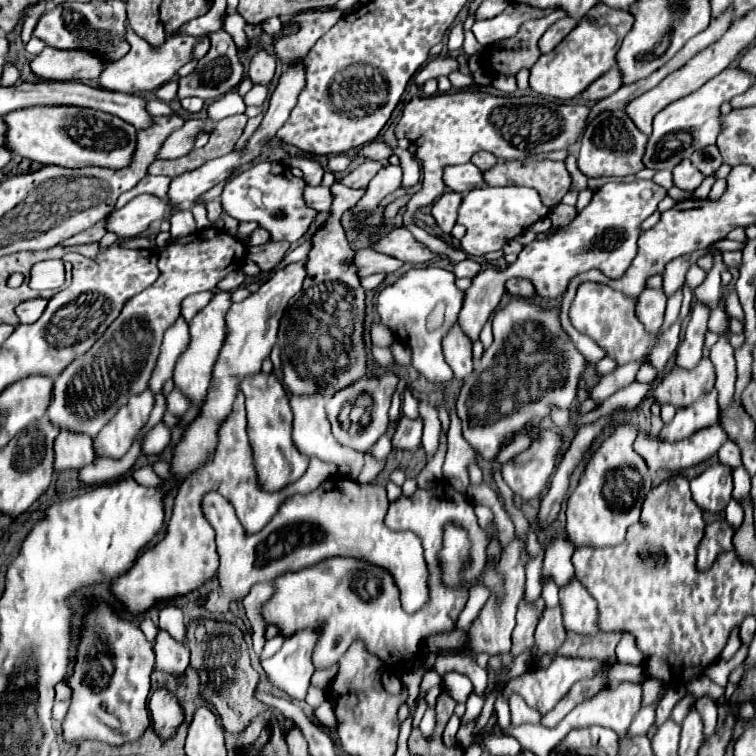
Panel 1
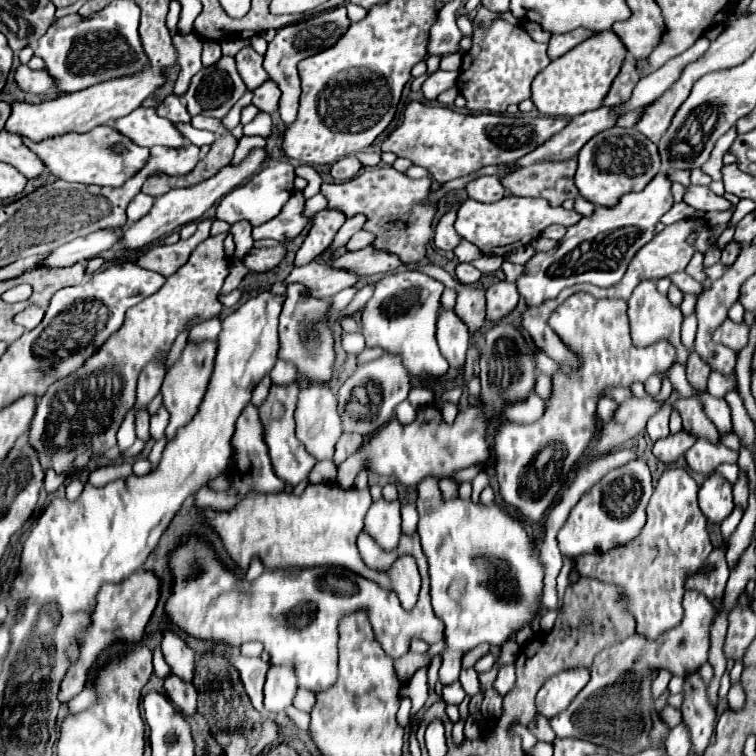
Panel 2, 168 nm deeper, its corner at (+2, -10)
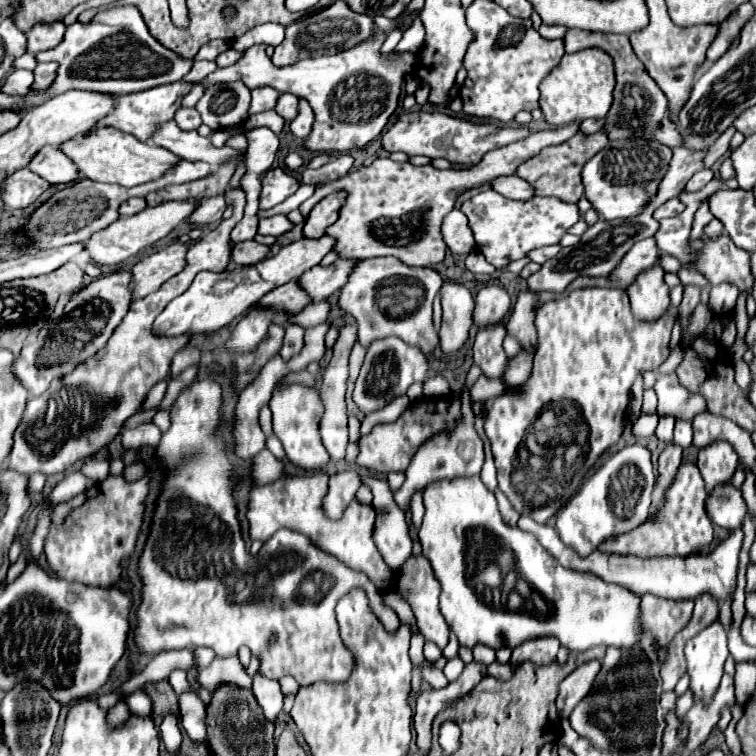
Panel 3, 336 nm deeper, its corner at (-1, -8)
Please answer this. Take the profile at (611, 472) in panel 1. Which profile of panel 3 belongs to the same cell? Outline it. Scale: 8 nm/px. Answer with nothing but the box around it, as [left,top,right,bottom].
[556,444,656,556]

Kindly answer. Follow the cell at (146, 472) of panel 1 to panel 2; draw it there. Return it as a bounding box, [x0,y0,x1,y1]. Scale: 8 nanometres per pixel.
[89,462,132,487]

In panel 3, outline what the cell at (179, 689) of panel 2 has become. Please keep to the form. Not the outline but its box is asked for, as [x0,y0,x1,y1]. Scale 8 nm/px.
[180,692,206,744]

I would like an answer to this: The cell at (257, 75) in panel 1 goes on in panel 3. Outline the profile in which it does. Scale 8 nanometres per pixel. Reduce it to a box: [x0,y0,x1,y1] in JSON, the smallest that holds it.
[276,94,298,120]

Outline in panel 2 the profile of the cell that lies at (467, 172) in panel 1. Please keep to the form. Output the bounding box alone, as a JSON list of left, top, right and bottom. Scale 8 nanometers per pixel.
[465,176,505,202]

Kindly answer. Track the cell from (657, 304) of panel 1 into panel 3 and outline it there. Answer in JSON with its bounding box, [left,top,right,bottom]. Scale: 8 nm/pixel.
[628,266,670,320]

